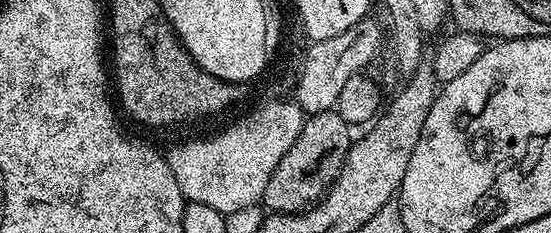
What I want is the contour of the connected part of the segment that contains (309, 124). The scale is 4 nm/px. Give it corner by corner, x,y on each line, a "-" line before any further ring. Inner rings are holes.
335,109
307,115
297,141
293,141
289,153
277,161
277,169
273,169
269,185
265,185
262,206
277,215
294,215
296,211
306,211
319,202
347,164
347,154
353,142
351,133
352,128

